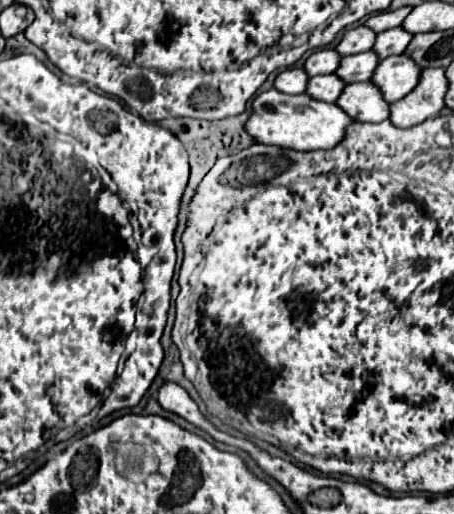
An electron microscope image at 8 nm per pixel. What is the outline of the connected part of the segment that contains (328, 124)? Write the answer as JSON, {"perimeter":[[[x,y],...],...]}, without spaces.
{"perimeter":[[[271,88],[253,100],[253,114],[245,128],[259,144],[275,144],[293,150],[327,150],[345,138],[347,126],[351,124],[351,116],[337,104],[319,102],[309,94],[289,96]]]}

